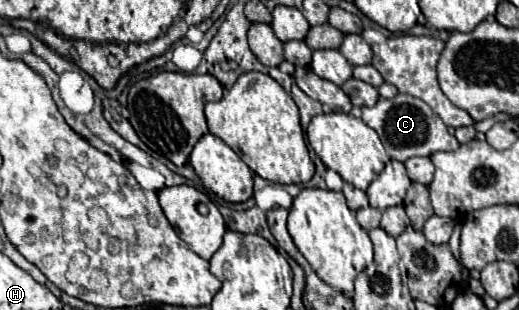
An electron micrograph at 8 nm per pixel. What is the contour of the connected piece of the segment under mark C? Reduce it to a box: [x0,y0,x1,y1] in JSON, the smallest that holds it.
[362,94,460,162]

